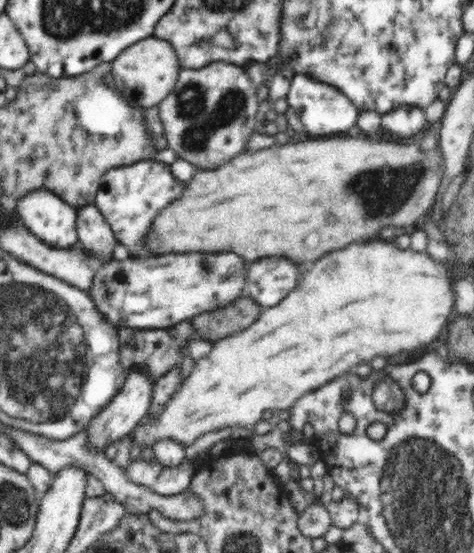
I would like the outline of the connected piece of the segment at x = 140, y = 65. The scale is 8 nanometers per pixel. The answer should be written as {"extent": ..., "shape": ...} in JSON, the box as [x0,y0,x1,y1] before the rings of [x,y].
{"extent":[111,37,181,109],"shape":[[[150,37],[150,39],[144,39],[140,43],[126,47],[111,62],[111,67],[117,91],[131,106],[143,109],[158,106],[167,95],[172,93],[181,70],[176,50],[170,42],[156,39],[156,37]]]}

